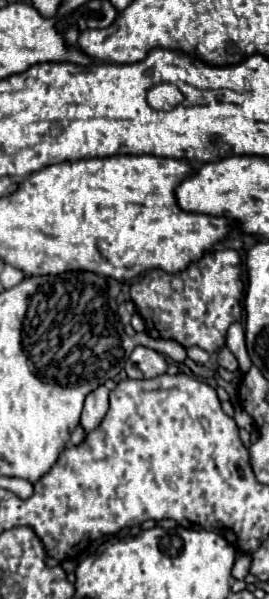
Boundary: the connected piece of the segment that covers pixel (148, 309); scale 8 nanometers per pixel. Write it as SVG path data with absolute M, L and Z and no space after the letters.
M235 250L205 254L179 274L149 270L131 286L131 300L145 320L147 334L179 342L183 348L199 346L213 354L225 346L227 328L243 316L240 305L243 296L241 258Z

